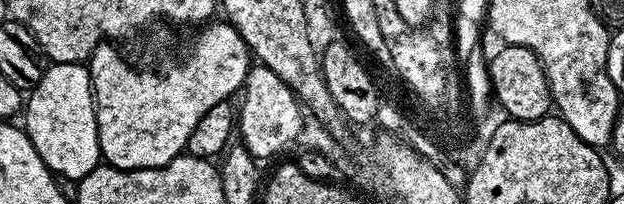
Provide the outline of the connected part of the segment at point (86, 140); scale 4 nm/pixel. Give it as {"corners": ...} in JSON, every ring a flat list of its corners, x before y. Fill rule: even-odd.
{"corners":[[51,63,44,78,29,89,24,104,25,116,24,131,55,177,67,176,72,182,79,182,100,164,94,91,90,85,90,70,85,63]]}

